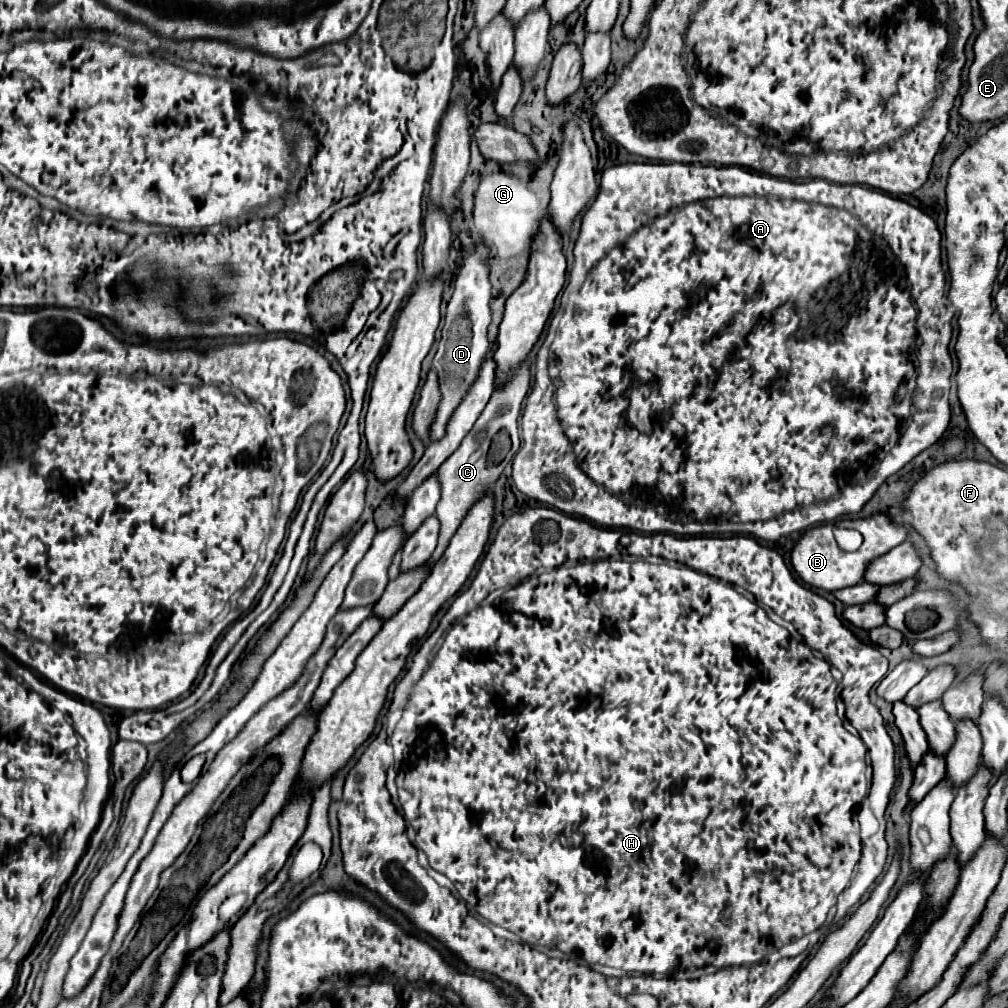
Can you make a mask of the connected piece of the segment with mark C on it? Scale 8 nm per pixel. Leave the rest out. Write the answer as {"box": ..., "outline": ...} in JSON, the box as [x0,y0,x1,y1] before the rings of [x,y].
{"box":[427,364,529,570],"outline":[[[525,364],[525,368],[519,368],[519,372],[515,372],[515,378],[511,378],[509,384],[505,384],[505,388],[499,388],[497,392],[493,392],[491,400],[487,402],[485,410],[481,412],[481,416],[477,418],[475,426],[471,428],[471,432],[463,438],[461,446],[443,462],[443,466],[437,470],[437,480],[441,486],[441,500],[437,504],[435,516],[441,524],[439,528],[439,544],[433,552],[433,556],[427,562],[427,568],[431,570],[433,564],[441,558],[441,554],[445,552],[445,548],[449,546],[451,536],[455,534],[455,530],[459,528],[459,524],[463,522],[467,510],[473,506],[475,500],[479,500],[479,496],[487,490],[489,484],[495,484],[495,480],[501,476],[503,468],[505,468],[505,460],[491,466],[487,462],[489,456],[489,448],[491,448],[491,440],[497,432],[507,430],[511,436],[511,452],[507,456],[511,456],[515,452],[515,448],[519,446],[519,436],[517,436],[517,412],[521,412],[521,402],[525,398],[529,390],[529,364]]]}

